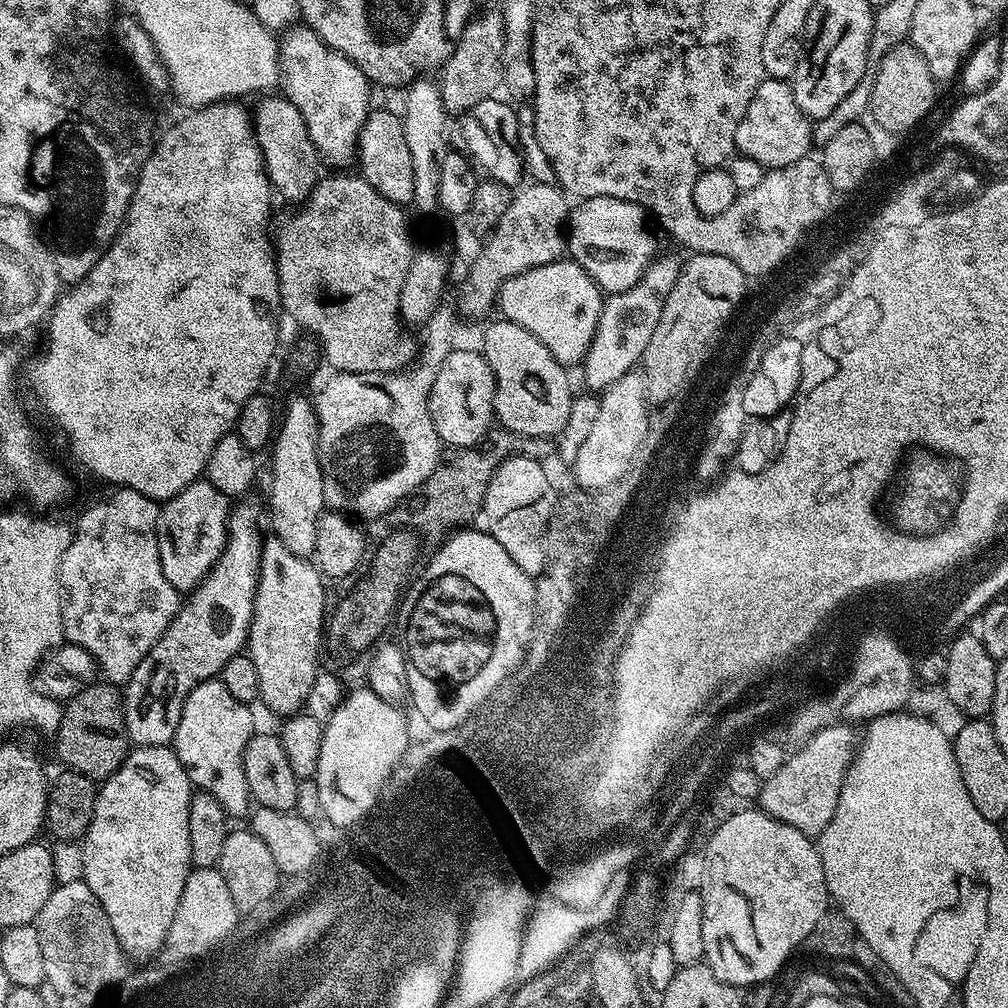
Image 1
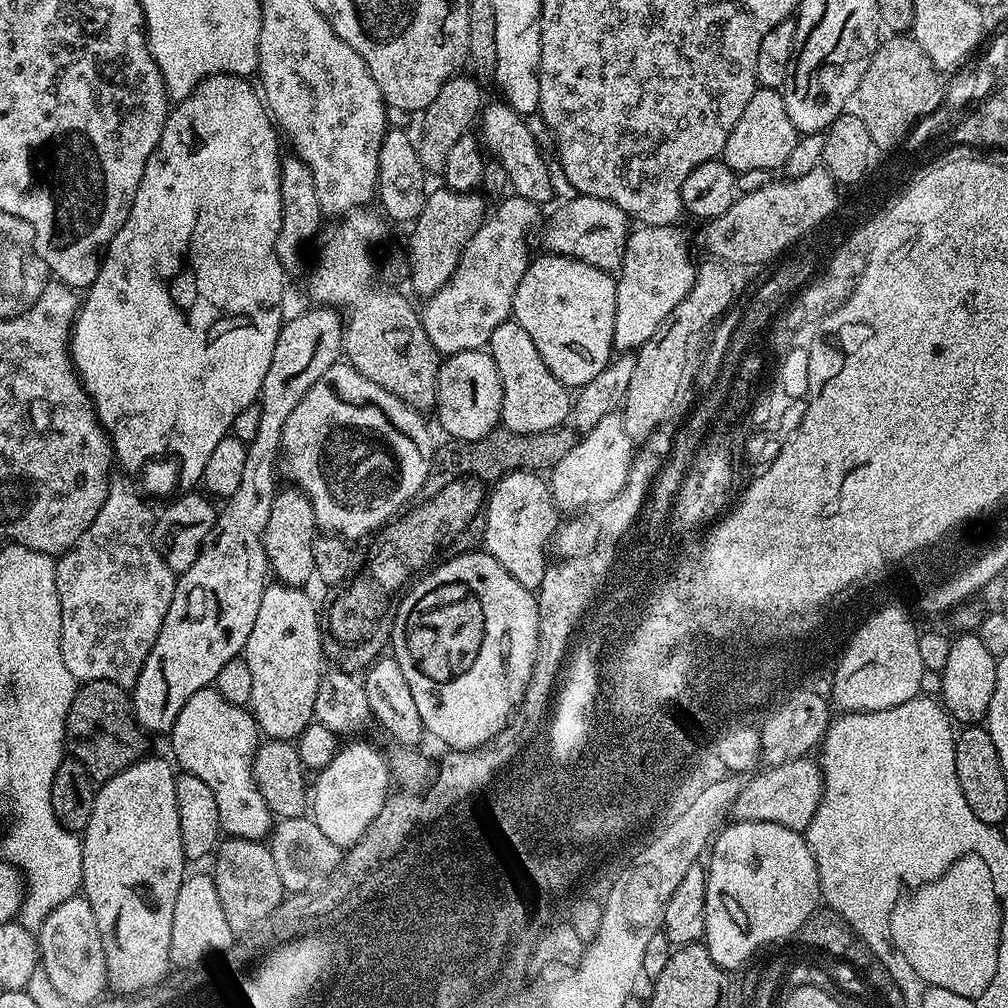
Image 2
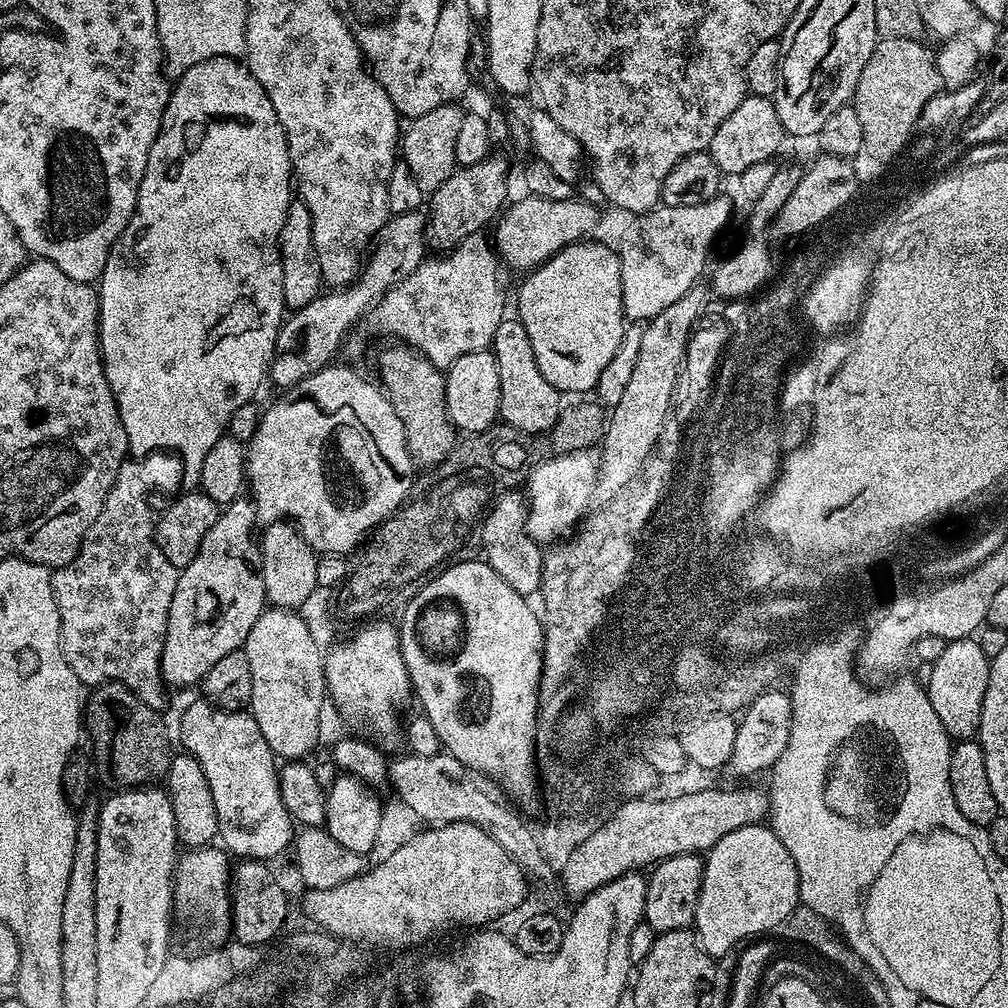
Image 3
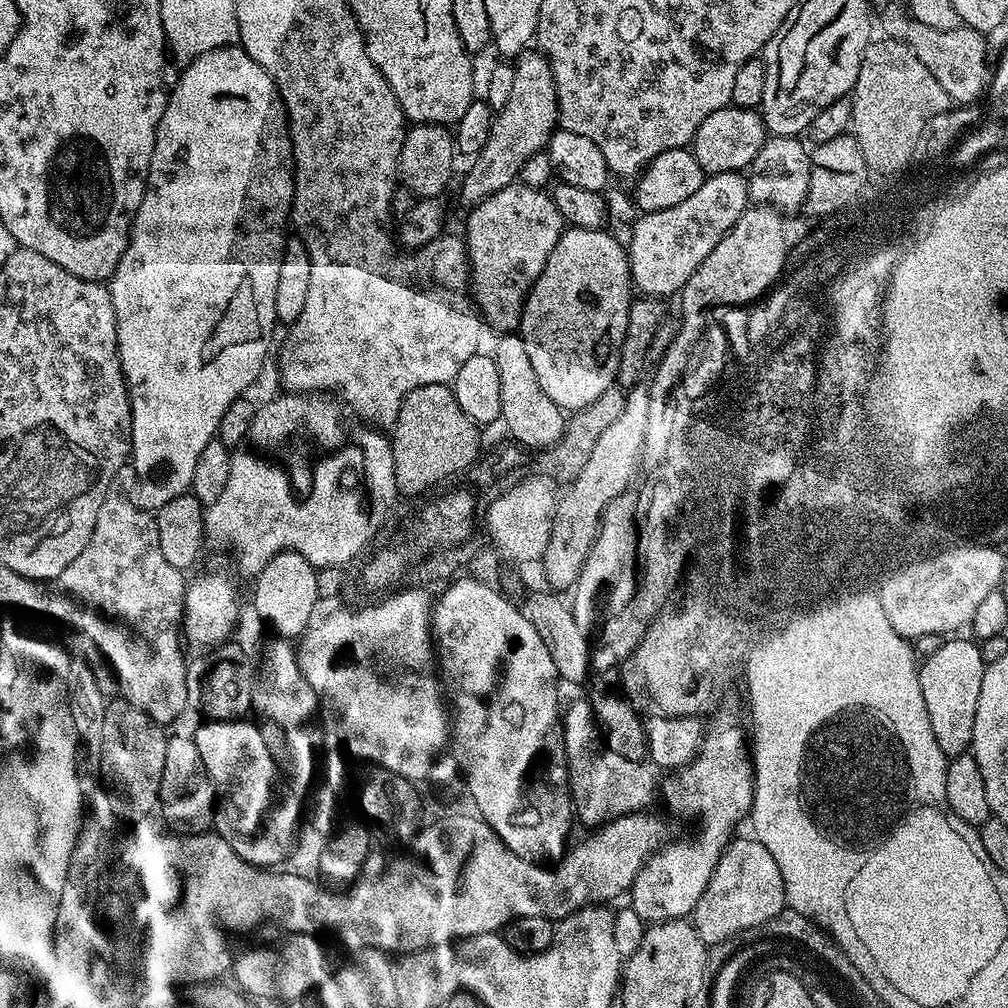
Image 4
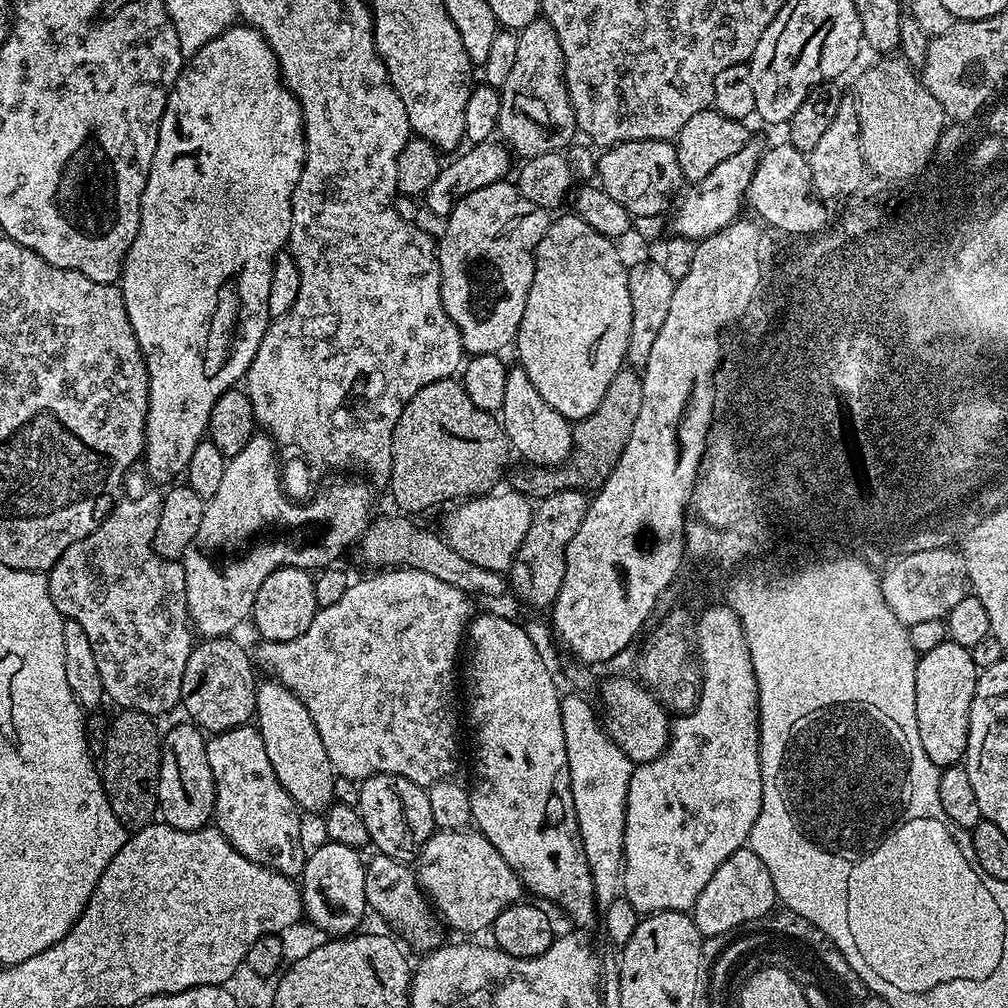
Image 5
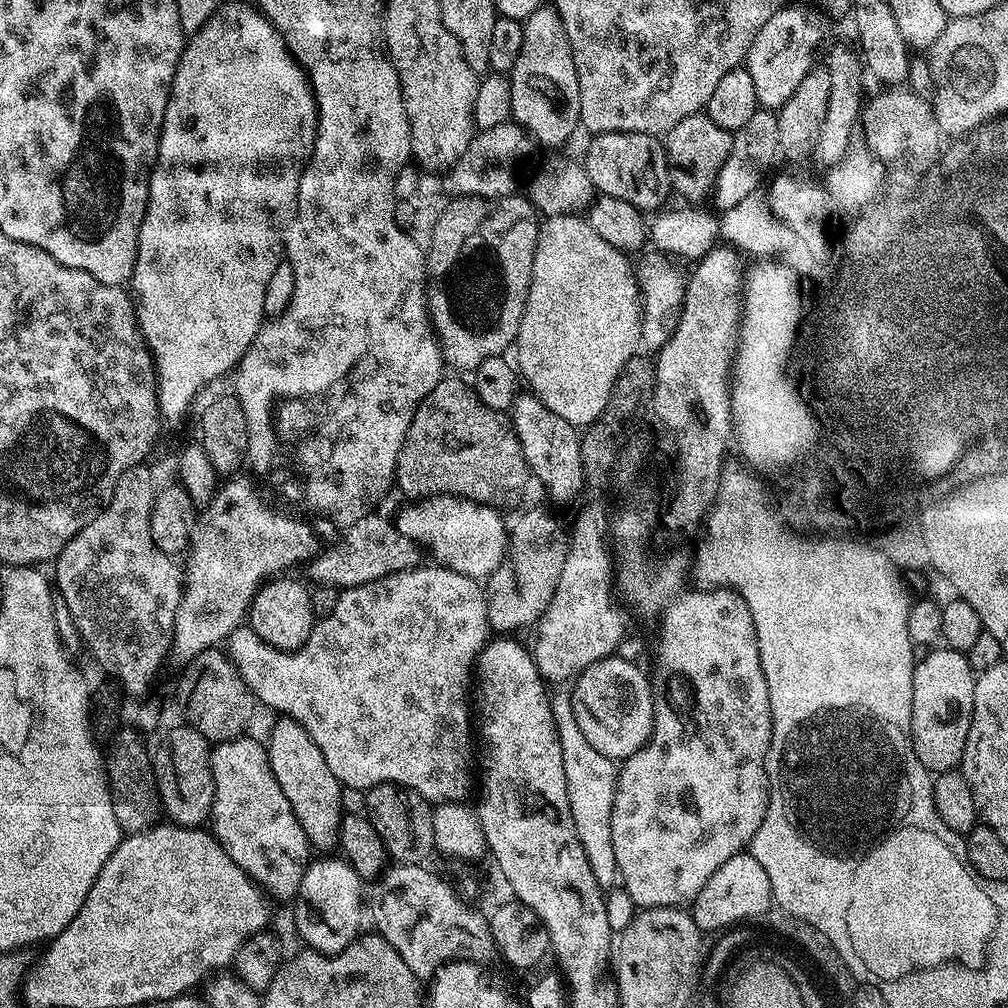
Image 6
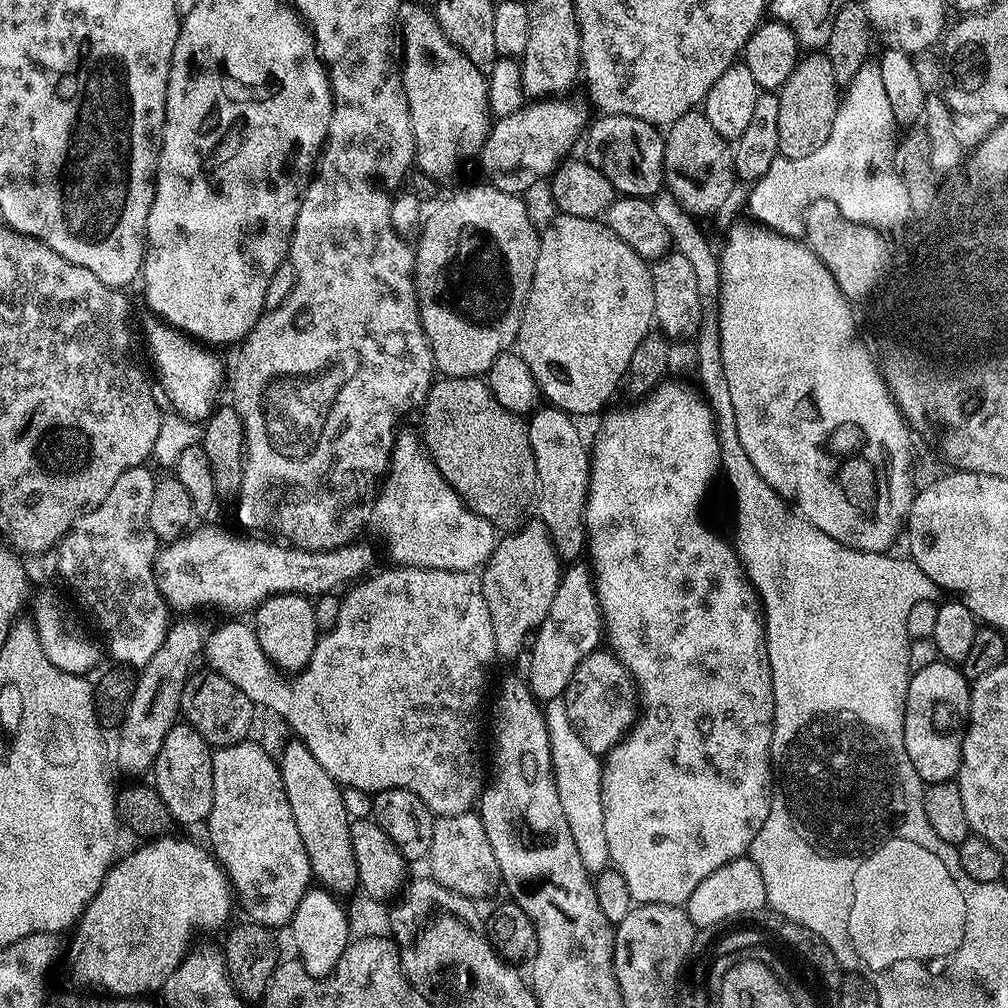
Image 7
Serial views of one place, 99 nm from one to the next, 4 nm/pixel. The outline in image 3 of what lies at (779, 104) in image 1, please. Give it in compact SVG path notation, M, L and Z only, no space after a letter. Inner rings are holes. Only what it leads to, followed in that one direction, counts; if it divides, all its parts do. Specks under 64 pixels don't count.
M745 95L743 102L726 118L718 130L715 131L713 140L710 142L707 153L718 170L725 177L740 177L750 166L758 166L758 162L766 162L773 159L776 151L786 141L786 133L782 122L778 118L778 110L775 103L767 96Z

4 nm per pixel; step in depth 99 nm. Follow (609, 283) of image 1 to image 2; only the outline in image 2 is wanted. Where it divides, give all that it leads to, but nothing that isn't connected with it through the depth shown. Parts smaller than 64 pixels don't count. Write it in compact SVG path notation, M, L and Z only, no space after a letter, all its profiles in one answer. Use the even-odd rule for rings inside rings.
M579 194L559 206L561 208L549 220L547 217L542 228L544 244L548 247L545 249L558 256L573 256L590 266L598 266L604 272L615 273L624 257L624 247L630 235L629 216L618 210L614 202Z

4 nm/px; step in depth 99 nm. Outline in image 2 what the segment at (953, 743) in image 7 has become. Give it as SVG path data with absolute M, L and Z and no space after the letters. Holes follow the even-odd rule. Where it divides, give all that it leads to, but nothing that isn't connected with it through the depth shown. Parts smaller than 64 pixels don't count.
M975 634L957 636L960 637L952 640L950 654L946 657L946 666L938 674L941 696L939 699L949 717L957 725L976 726L987 717L990 698L994 698L997 657L986 651L986 646L982 646L982 642Z

